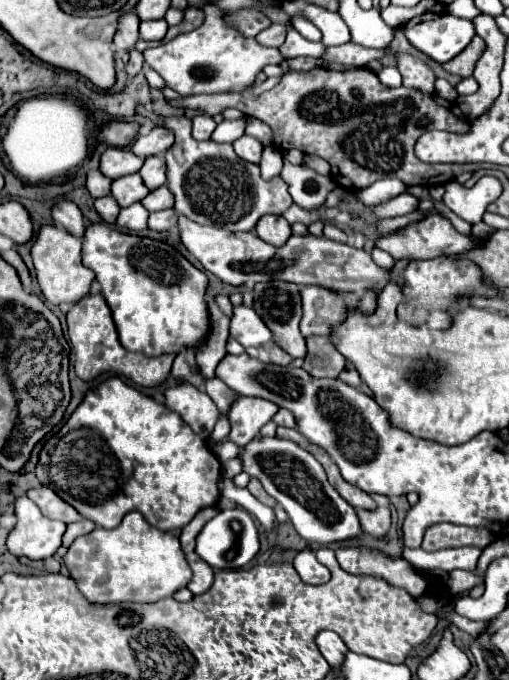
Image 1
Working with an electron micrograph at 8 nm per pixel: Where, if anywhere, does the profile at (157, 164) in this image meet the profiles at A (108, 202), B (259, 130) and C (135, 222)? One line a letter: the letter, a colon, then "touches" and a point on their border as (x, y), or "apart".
A: apart
B: apart
C: apart

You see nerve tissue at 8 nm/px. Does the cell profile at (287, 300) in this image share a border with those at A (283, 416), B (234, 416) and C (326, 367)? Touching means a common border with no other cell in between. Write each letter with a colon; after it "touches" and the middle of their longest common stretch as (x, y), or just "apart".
A: apart
B: apart
C: touches (305, 346)

